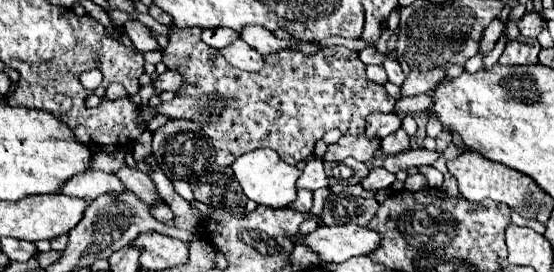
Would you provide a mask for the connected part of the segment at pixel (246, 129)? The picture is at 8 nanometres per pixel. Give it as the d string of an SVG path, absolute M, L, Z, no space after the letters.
M172 28L170 44L162 50L162 56L164 56L164 64L168 66L168 70L174 70L174 72L178 72L178 74L182 76L182 86L180 86L180 90L176 92L174 100L170 100L170 102L160 102L158 106L146 106L146 108L142 108L142 110L140 110L140 118L142 118L146 124L148 124L156 114L164 114L164 116L168 116L168 118L192 120L194 124L200 126L202 132L206 132L206 134L210 136L210 140L212 140L212 144L214 144L214 150L216 150L216 164L220 164L220 166L230 166L238 156L246 154L248 150L256 150L256 148L272 148L286 164L298 164L300 160L308 158L308 156L314 152L316 142L318 142L328 130L338 128L342 134L360 136L360 134L364 134L366 116L368 116L368 114L372 114L372 112L392 112L392 110L394 110L394 104L396 104L396 100L394 100L392 96L388 96L388 92L386 92L384 86L378 86L378 84L374 84L374 82L370 82L370 80L366 78L366 72L364 72L366 66L360 62L358 52L354 52L354 50L350 50L350 48L346 48L346 46L338 46L338 48L336 48L336 46L332 46L332 48L320 48L320 50L318 50L316 54L312 54L312 56L306 56L306 54L302 54L300 50L294 50L294 48L286 48L286 50L278 50L276 54L264 56L264 68L262 68L262 70L258 70L258 72L242 72L242 70L230 66L230 64L224 60L224 56L220 56L214 48L206 46L206 44L200 40L200 30L198 30L198 28L194 28L194 30L178 30L178 28Z

